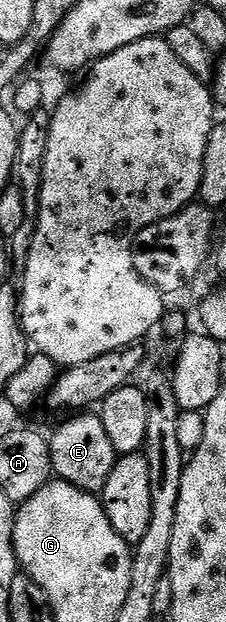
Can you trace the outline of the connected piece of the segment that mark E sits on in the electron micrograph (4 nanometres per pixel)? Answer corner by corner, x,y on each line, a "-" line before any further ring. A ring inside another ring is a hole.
80,412
72,417
76,418
62,423
50,434
48,447
52,453
53,475
59,481
69,482
74,488
99,495
116,463
116,449
114,444
110,444
110,436
106,436
106,428
102,428
99,413

